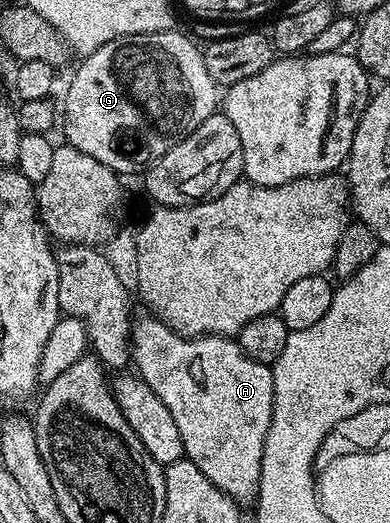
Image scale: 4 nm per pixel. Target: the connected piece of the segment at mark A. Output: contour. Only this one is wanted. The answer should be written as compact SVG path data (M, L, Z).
M143 313L140 319L138 316L131 324L131 357L139 378L151 386L153 393L165 401L165 409L173 413L177 433L181 433L184 456L197 465L197 469L201 469L201 473L209 477L209 481L213 481L221 493L234 499L236 504L254 504L259 493L261 457L275 400L271 367L249 358L234 338L179 335L150 313Z

